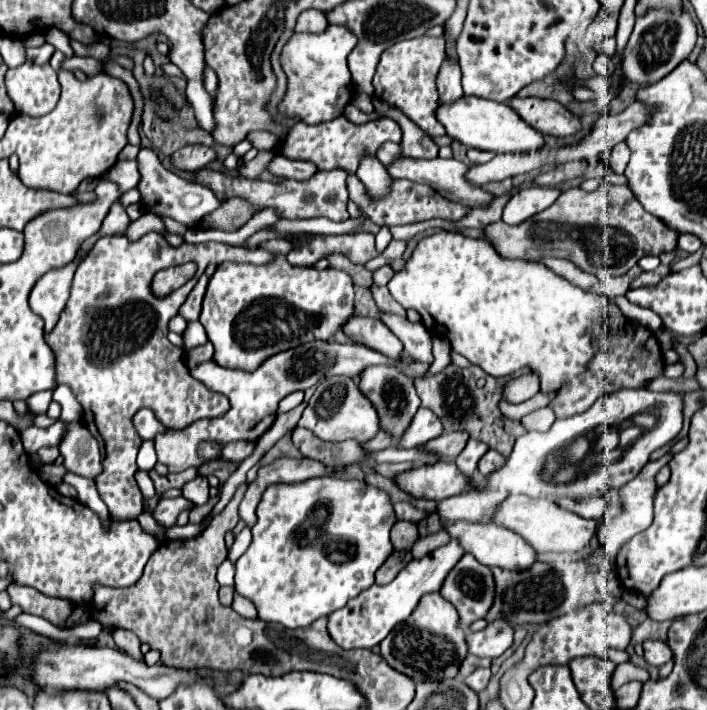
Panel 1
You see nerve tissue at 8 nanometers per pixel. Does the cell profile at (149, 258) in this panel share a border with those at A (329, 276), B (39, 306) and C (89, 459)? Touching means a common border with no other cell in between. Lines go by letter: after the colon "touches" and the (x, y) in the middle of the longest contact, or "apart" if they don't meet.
A: touches (247, 261)
B: touches (66, 300)
C: touches (98, 445)

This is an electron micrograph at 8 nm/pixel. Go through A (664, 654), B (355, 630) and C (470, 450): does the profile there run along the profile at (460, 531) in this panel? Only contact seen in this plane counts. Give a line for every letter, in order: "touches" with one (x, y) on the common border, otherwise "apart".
A: apart
B: touches (459, 542)
C: apart

